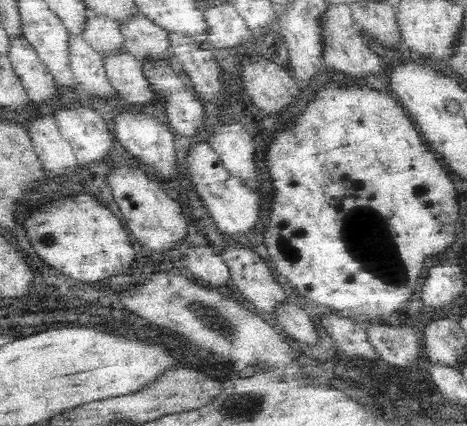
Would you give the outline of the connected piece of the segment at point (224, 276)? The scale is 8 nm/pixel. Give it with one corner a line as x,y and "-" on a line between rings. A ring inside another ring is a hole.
188,246
182,256
182,269
204,287
232,286
231,272
221,256
214,256
208,248

